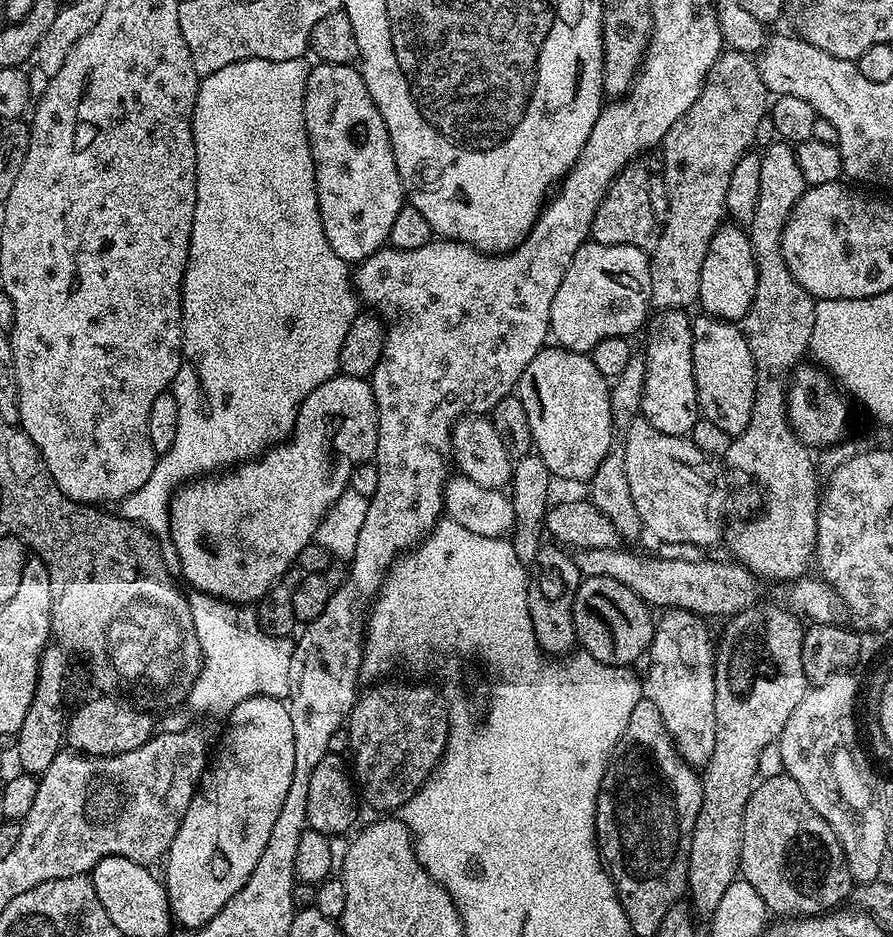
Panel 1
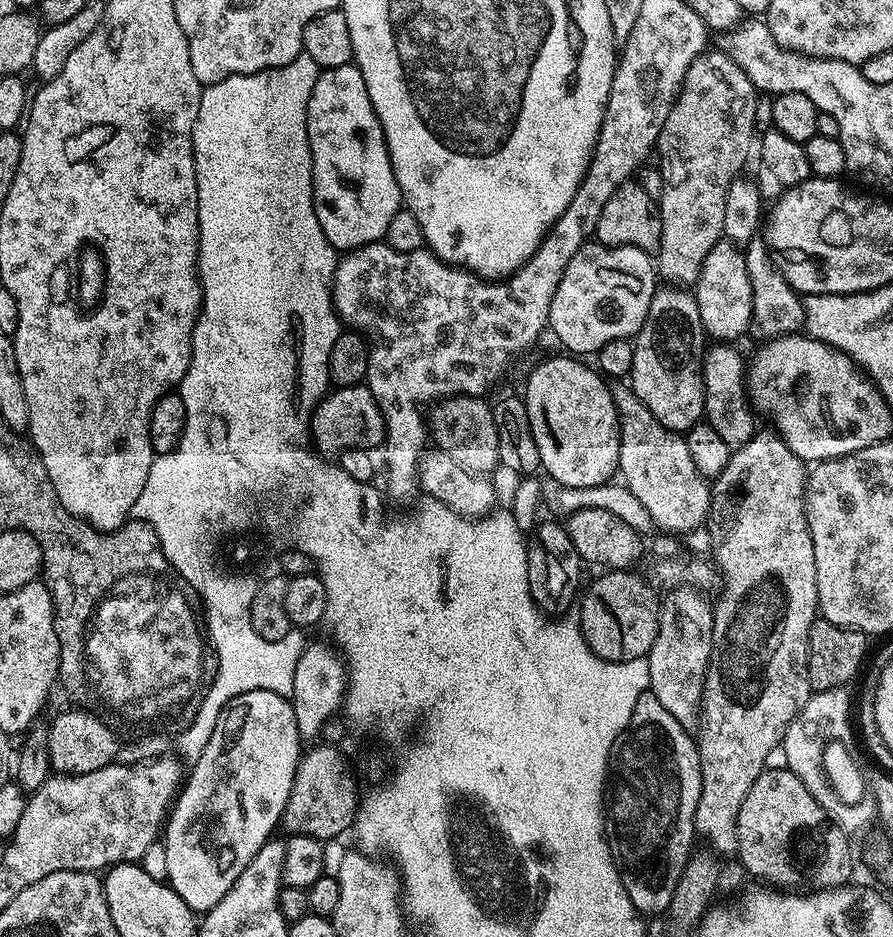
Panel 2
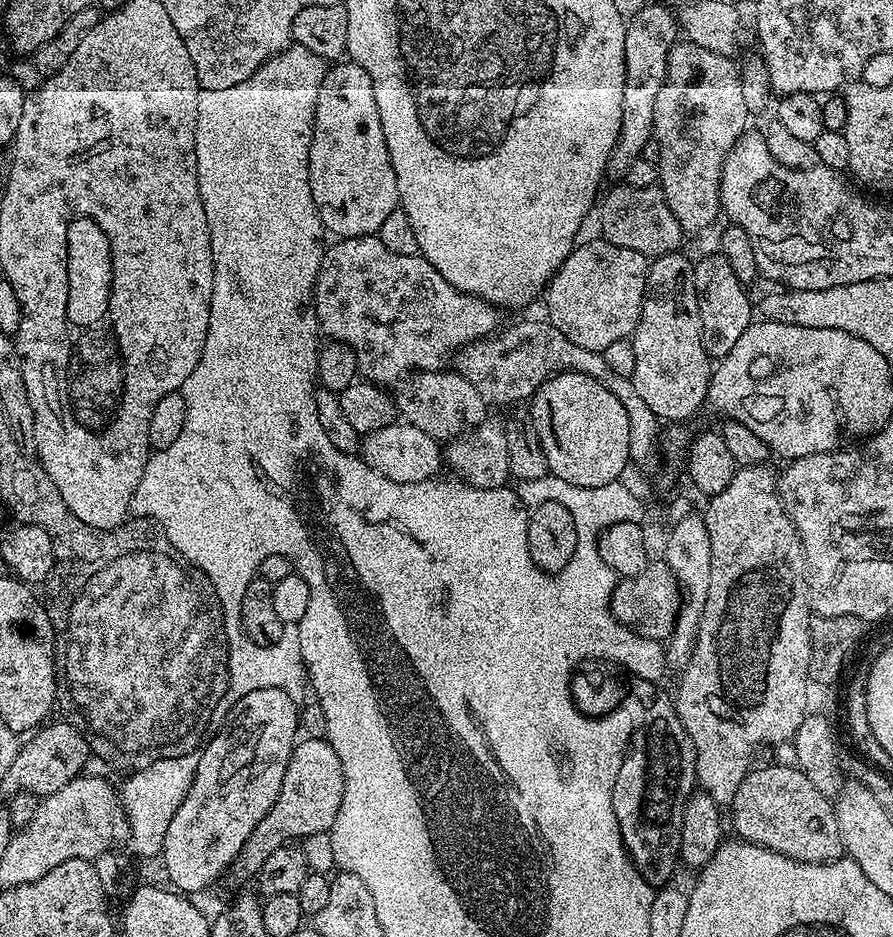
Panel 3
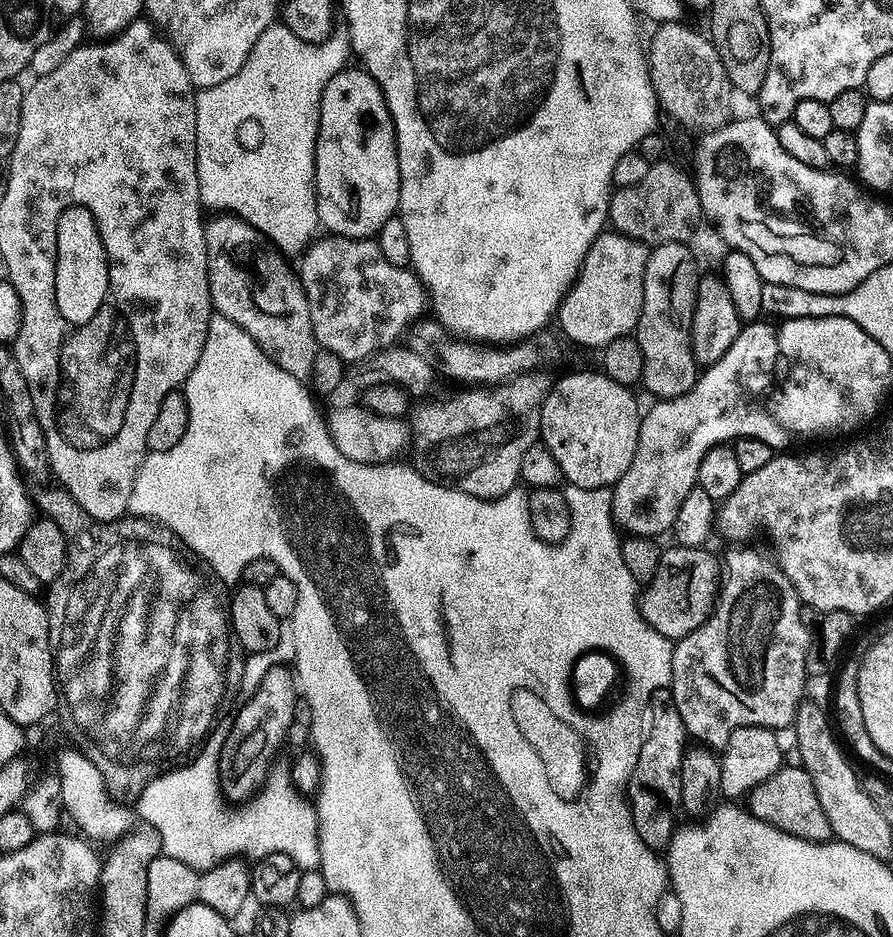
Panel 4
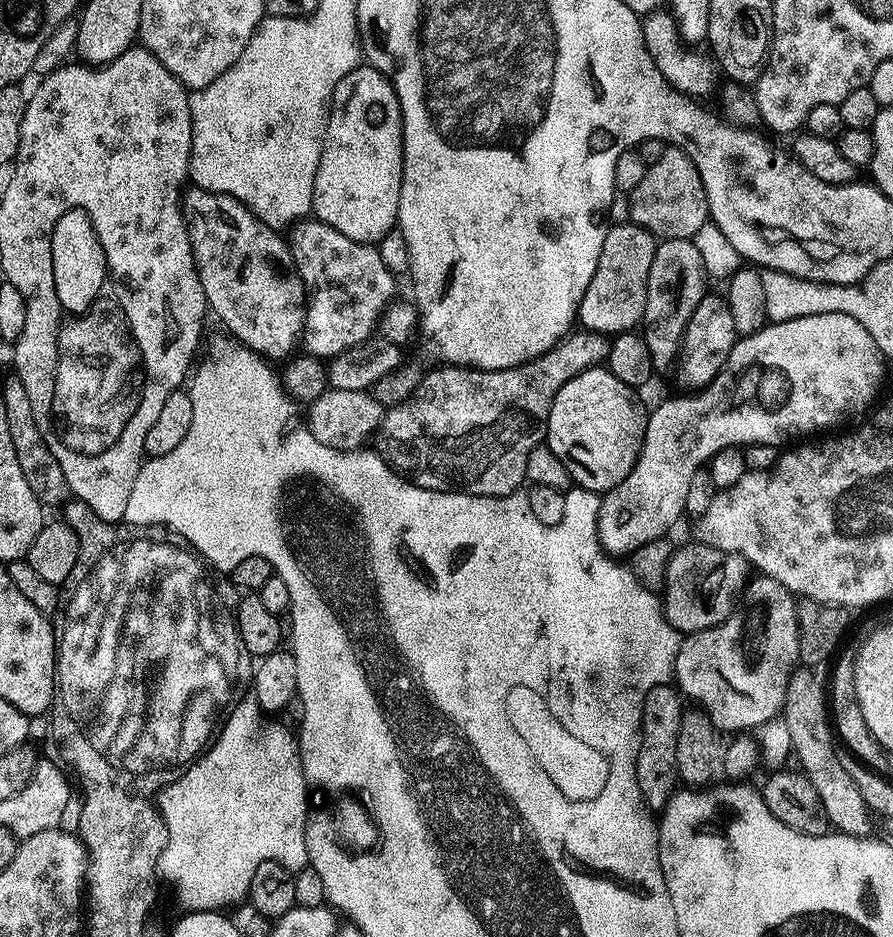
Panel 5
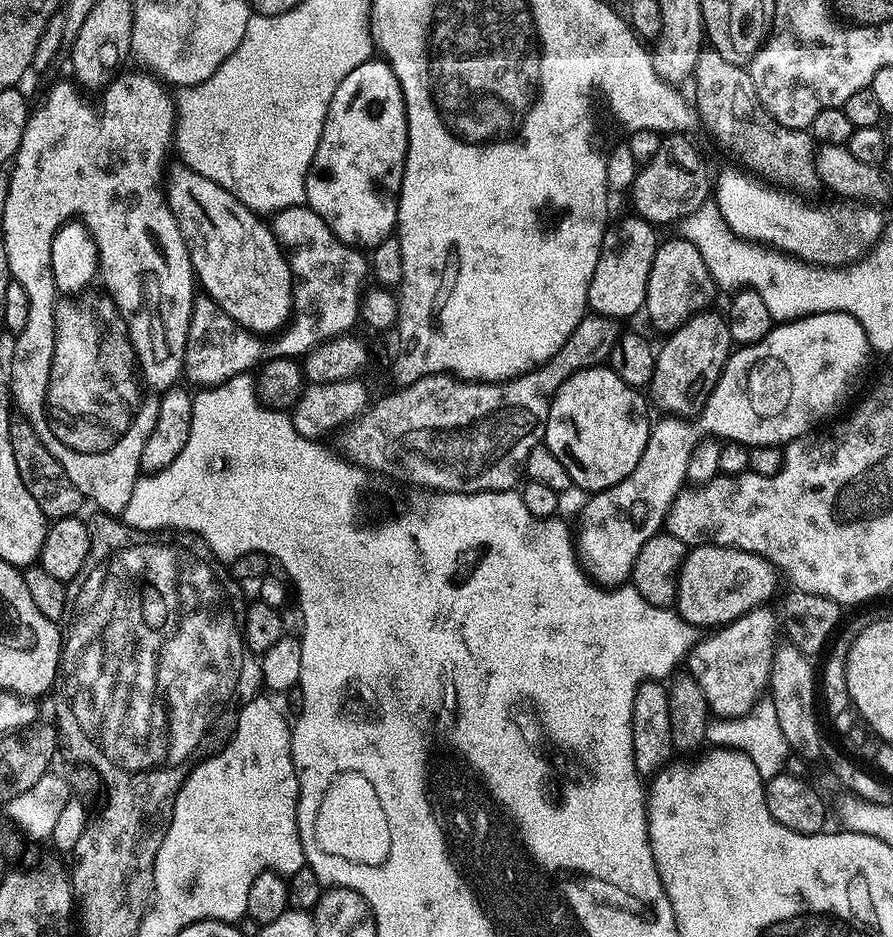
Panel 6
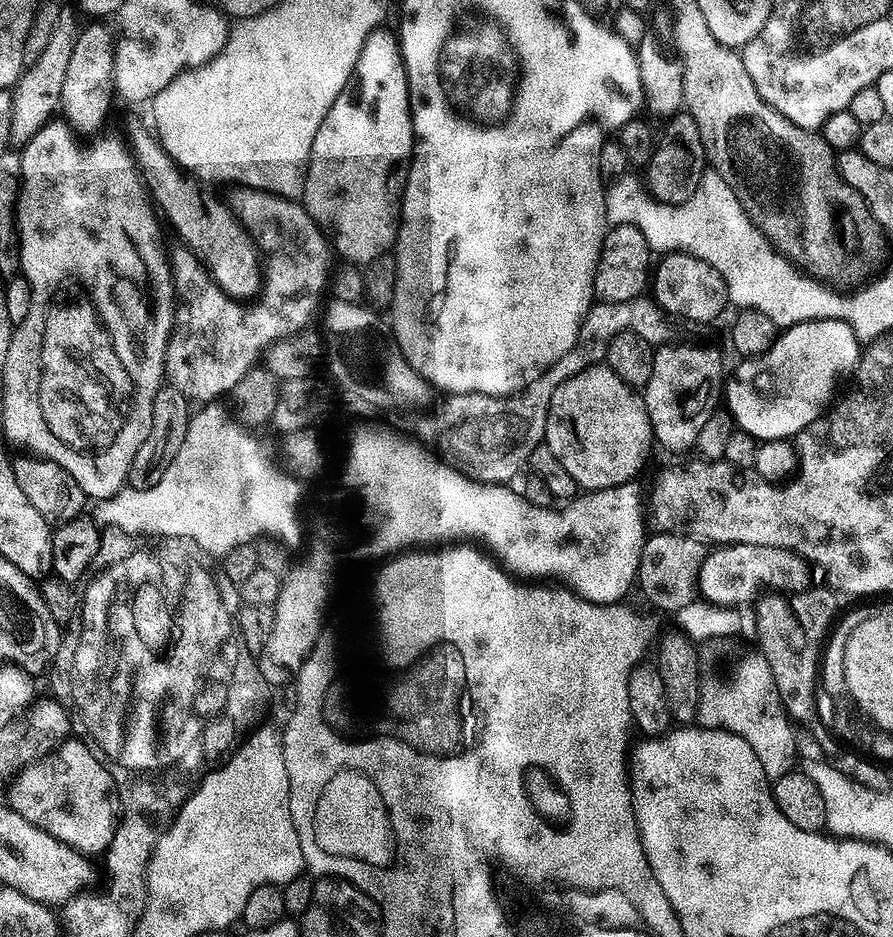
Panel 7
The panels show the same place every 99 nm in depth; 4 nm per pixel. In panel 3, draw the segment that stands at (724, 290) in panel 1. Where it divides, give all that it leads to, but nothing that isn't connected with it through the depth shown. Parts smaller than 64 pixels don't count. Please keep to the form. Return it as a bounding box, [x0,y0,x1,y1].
[694,254,754,361]

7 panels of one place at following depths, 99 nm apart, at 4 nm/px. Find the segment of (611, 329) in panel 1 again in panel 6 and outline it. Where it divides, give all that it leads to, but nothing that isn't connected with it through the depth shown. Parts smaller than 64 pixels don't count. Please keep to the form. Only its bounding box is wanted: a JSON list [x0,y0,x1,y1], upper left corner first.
[588,214,658,322]

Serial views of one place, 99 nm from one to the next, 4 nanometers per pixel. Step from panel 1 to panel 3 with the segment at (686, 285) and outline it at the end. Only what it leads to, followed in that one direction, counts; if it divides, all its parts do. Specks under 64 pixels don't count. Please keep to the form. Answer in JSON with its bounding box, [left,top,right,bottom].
[652,42,750,233]

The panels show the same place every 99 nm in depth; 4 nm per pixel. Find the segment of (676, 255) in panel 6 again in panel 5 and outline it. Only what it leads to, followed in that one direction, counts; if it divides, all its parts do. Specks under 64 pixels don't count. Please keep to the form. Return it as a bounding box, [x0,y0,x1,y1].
[642,239,706,373]

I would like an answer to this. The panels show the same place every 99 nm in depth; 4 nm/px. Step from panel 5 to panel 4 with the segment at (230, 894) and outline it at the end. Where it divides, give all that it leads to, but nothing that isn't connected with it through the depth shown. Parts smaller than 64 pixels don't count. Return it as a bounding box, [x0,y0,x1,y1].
[135,726,320,870]

